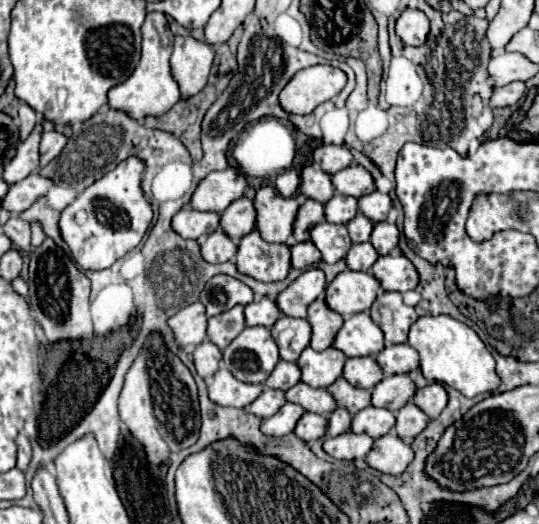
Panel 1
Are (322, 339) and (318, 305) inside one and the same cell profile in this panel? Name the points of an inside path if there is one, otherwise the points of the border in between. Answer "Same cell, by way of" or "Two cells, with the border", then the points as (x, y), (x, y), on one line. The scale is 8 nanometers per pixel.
Same cell, by way of (323, 310)

